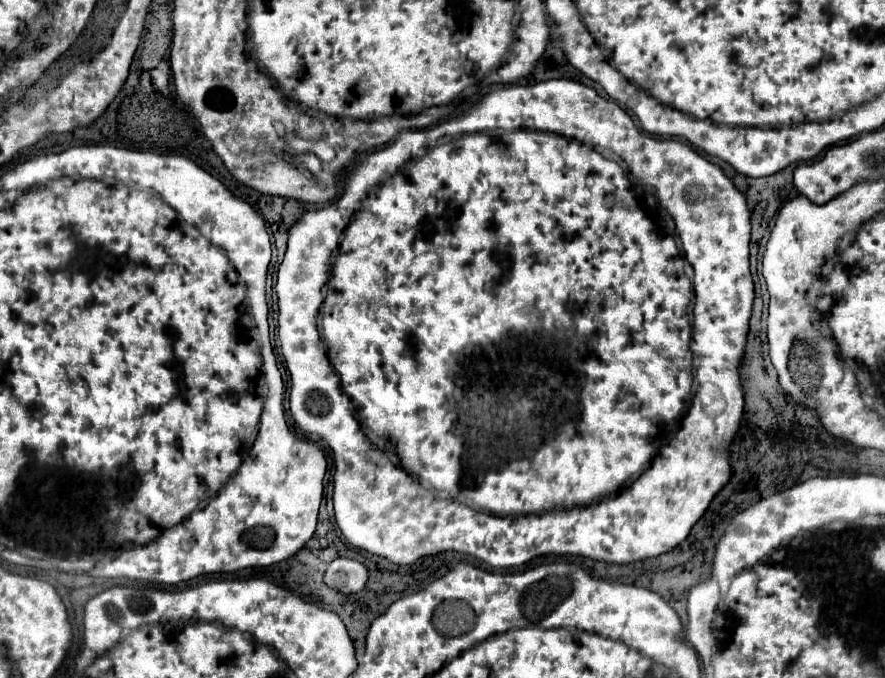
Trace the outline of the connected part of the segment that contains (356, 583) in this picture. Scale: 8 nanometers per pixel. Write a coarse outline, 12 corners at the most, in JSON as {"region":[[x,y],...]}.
{"region":[[335,558],[325,584],[343,594],[361,592],[367,568],[349,558]]}

